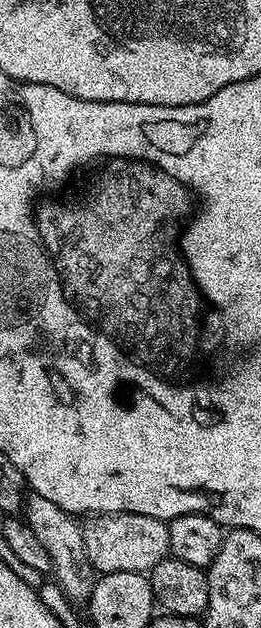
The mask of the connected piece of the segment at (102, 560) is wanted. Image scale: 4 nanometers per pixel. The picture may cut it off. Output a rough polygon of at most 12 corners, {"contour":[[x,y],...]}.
{"contour":[[97,515],[82,528],[103,575],[147,573],[169,555],[161,519]]}

